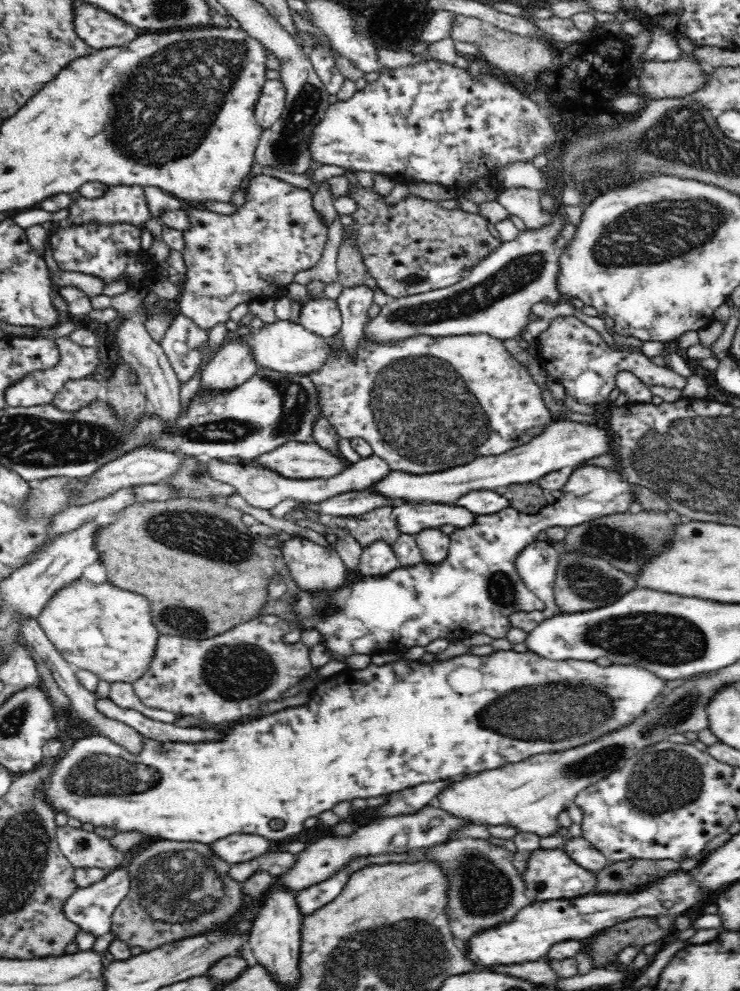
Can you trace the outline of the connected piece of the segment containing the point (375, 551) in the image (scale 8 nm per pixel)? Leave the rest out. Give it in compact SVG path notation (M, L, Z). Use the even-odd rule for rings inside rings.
M377 541L364 548L356 573L360 576L384 576L398 566L399 560L391 546Z

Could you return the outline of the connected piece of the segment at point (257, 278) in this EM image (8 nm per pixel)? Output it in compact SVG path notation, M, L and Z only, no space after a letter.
M266 173L254 176L248 182L245 202L230 214L221 215L201 206L191 206L187 210L187 229L183 230L184 248L181 254L187 271L179 280L177 314L192 318L204 329L211 329L230 319L230 313L238 304L281 299L298 272L320 262L330 240L330 225L314 208L314 193Z

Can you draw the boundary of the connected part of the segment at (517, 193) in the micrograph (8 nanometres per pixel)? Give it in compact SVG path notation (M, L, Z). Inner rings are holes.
M522 186L499 187L501 191L495 198L510 214L521 218L526 228L535 229L545 225L553 213L546 215L540 207L542 191Z

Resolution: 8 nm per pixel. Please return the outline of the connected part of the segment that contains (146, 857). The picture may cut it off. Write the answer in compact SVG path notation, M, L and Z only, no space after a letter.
M154 841L151 843L137 844L133 849L127 853L127 859L121 865L121 868L125 868L125 872L130 876L130 886L127 895L124 900L115 908L111 920L110 934L115 939L125 942L128 946L138 946L141 948L141 952L148 952L160 948L166 944L172 944L172 942L178 942L178 940L186 940L186 938L194 938L194 936L202 936L202 934L208 934L208 932L214 932L218 930L220 926L225 925L241 907L243 892L241 882L230 876L230 868L232 863L220 859L218 855L214 855L214 843L204 844L194 841Z

